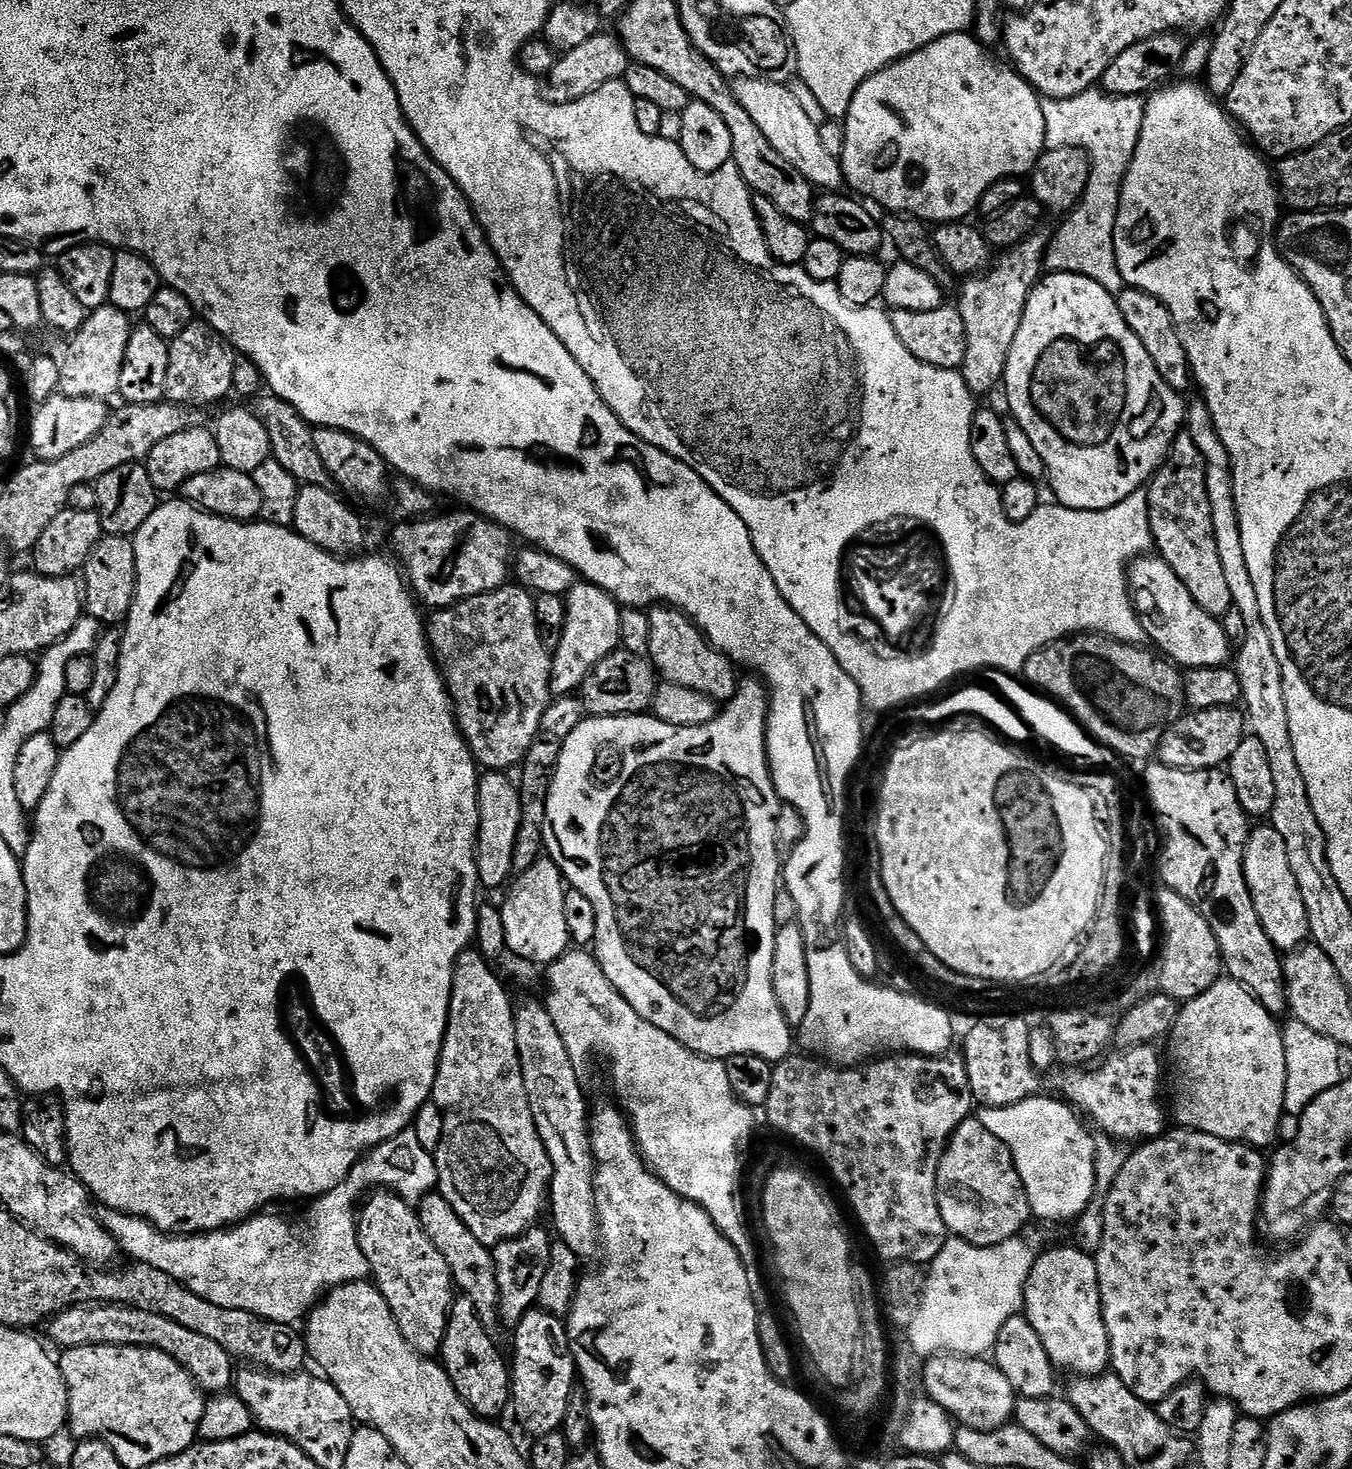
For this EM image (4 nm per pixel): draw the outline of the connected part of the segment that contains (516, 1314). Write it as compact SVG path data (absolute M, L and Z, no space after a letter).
M533 1226L521 1236L515 1236L512 1240L507 1240L492 1248L500 1291L498 1311L505 1325L516 1325L525 1314L537 1307L542 1290L542 1278L546 1278L546 1266L550 1266L550 1250L554 1243L549 1229L540 1227Z

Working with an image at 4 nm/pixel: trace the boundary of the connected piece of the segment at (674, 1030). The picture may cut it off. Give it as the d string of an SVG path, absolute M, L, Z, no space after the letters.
M760 678L741 679L732 700L717 711L706 726L670 726L655 715L588 716L569 736L563 737L562 754L552 774L550 798L546 806L544 847L547 855L560 868L565 881L578 889L594 906L598 914L598 930L594 955L606 978L650 1022L670 1038L700 1056L723 1061L732 1055L756 1055L769 1062L779 1062L794 1048L794 1032L774 998L774 938L776 920L776 887L782 884L782 856L776 849L776 819L782 801L772 781L768 765L768 689Z

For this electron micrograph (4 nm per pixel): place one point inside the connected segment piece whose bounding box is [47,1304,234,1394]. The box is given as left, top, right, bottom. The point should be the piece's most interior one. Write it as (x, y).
(212, 1368)

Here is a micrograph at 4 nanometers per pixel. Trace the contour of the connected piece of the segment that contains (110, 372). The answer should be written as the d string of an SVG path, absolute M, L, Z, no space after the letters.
M105 306L91 309L85 322L67 341L68 349L60 360L60 392L70 398L94 398L107 401L120 390L122 362L126 358L126 346L130 342L134 324L129 313L120 308Z

